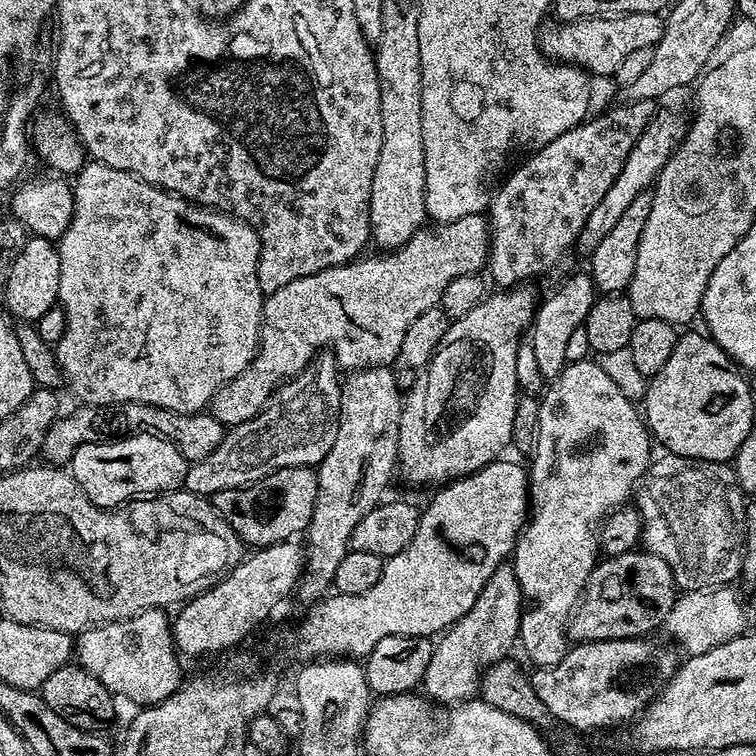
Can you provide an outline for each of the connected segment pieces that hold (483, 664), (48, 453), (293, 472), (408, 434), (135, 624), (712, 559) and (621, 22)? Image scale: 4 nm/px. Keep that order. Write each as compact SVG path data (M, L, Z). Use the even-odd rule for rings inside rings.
M511 563L500 564L498 570L490 574L486 586L482 586L482 594L478 594L471 610L435 641L430 666L426 666L423 691L444 706L473 699L479 693L484 670L505 659L511 653L508 651L517 647L520 613L524 607L516 571Z
M114 404L105 409L95 406L80 406L77 409L77 412L72 412L69 416L61 415L46 434L42 456L48 459L45 461L49 465L67 465L71 461L72 455L78 450L78 446L83 444L137 432L150 432L163 436L180 451L184 460L195 462L212 453L218 446L218 442L222 442L226 431L225 424L218 422L218 418L214 418L207 411L178 414L174 410L166 410L149 404Z
M279 468L277 472L269 472L255 484L246 488L222 490L211 496L212 507L220 513L221 518L234 529L245 545L252 544L253 549L265 548L283 540L290 540L300 535L307 529L310 518L314 514L314 498L318 494L318 482L315 471L307 468Z
M532 286L505 288L496 290L493 296L485 295L468 314L449 323L426 370L418 374L418 382L404 396L396 459L399 475L404 475L406 483L443 486L501 459L500 451L513 443L515 406L522 395L515 374L515 356L522 343L520 335L529 331L537 307L538 295Z
M151 608L145 612L139 612L128 620L119 620L109 624L98 624L94 628L86 628L79 633L74 644L74 656L81 668L85 668L106 690L112 692L113 697L125 696L133 700L136 706L157 704L166 698L170 698L180 689L182 677L180 677L181 657L176 651L176 641L172 639L172 625L167 611L159 608Z
M671 454L657 455L640 481L634 507L644 520L643 547L669 564L681 593L722 588L740 576L744 534L741 517L732 513L732 488L736 487L731 463Z
M626 12L623 16L587 16L584 20L548 23L541 23L538 31L541 54L553 62L574 64L593 77L615 77L618 66L633 50L655 48L664 33L664 20L655 12Z

